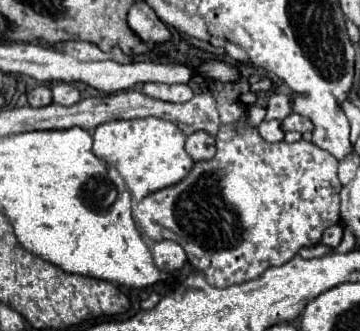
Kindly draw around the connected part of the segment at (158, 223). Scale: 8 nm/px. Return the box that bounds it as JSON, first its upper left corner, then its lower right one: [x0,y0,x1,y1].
[133,112,341,288]

